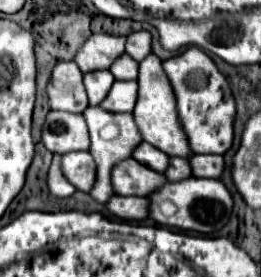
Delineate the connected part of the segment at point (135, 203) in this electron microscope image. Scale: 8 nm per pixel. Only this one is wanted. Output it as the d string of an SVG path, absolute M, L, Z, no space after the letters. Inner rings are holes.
M115 195L107 203L109 211L121 219L131 219L131 221L143 221L147 219L147 197L121 197Z

